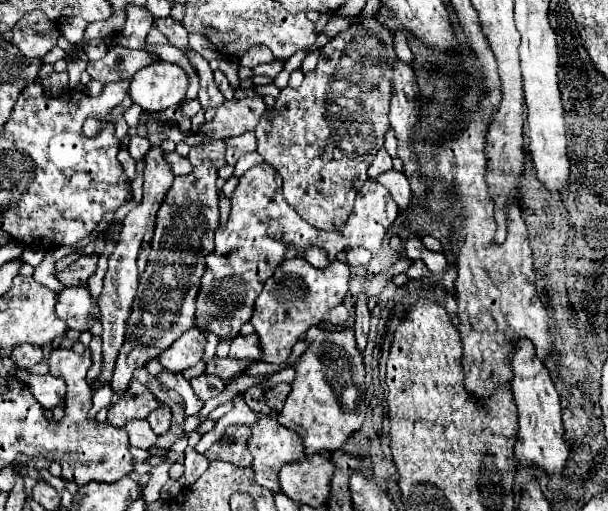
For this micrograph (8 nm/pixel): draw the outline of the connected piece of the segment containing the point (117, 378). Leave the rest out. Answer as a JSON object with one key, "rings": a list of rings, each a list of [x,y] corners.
{"rings":[[[217,140],[207,146],[193,146],[189,152],[193,164],[191,174],[177,176],[173,180],[163,206],[157,212],[157,226],[151,242],[151,256],[141,276],[137,298],[127,320],[125,344],[119,352],[111,386],[123,394],[131,382],[133,370],[145,366],[151,358],[157,358],[169,348],[181,334],[193,328],[195,302],[199,294],[199,282],[203,278],[203,262],[211,254],[215,230],[219,228],[219,198],[217,198],[217,170],[225,166],[225,142]]]}

